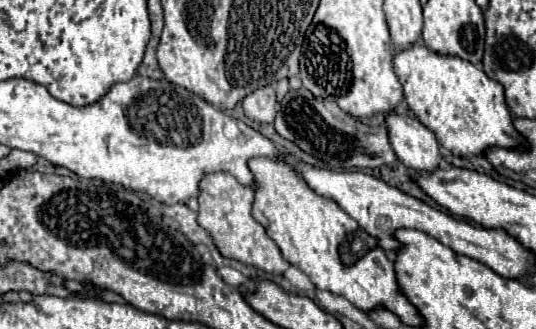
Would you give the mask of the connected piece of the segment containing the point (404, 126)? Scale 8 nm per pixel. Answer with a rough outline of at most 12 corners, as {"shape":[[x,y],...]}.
{"shape":[[385,114],[397,160],[417,172],[439,166],[437,138],[417,118]]}

